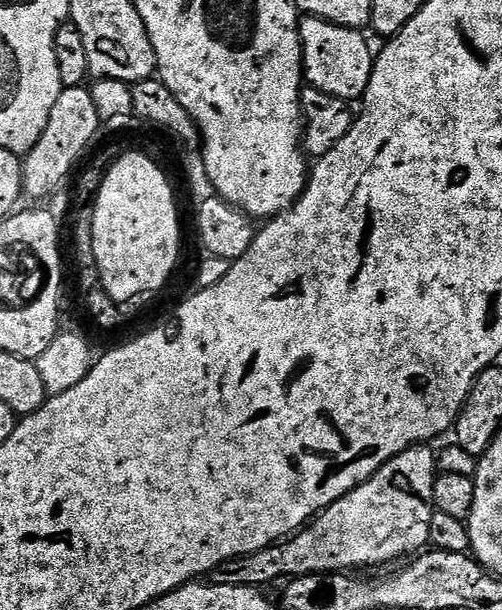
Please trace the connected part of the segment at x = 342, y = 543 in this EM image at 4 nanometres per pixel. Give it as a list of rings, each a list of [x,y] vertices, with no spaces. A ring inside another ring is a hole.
[[[415,444],[388,460],[367,482],[363,482],[354,492],[339,498],[292,538],[286,538],[255,554],[231,558],[220,564],[211,573],[212,583],[260,589],[261,584],[273,584],[276,580],[284,581],[286,578],[324,572],[348,573],[350,570],[357,570],[353,568],[373,568],[376,564],[389,564],[400,556],[412,557],[429,544],[431,518],[435,511],[430,501],[433,499],[433,484],[438,475],[439,460],[433,448],[429,444]]]

